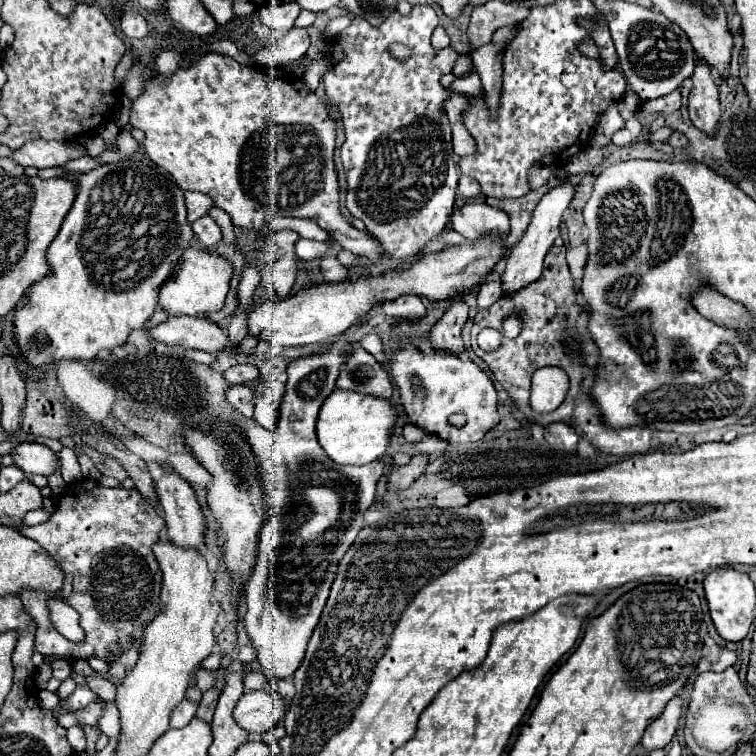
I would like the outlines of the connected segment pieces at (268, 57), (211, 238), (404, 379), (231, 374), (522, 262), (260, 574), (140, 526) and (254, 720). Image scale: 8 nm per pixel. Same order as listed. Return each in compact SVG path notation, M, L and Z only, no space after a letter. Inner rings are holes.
M295 28L287 32L281 40L277 40L277 44L265 46L255 54L251 54L251 60L253 64L287 64L287 62L299 60L307 52L309 42L311 40L307 30Z
M201 216L197 222L193 222L193 232L205 248L215 248L215 244L221 240L221 230L211 216Z
M415 346L397 348L391 356L389 374L393 378L393 384L397 386L401 394L401 404L417 428L447 440L449 444L465 444L465 442L477 442L485 436L489 428L493 428L499 422L497 414L497 392L491 382L491 378L479 368L477 362L465 360L459 354L447 352L447 350L431 350L423 352ZM411 374L417 374L427 390L425 398L417 398L411 388ZM453 414L465 414L467 422L465 426L453 426L449 422L449 416Z
M237 364L229 370L225 370L223 376L233 386L235 384L247 384L247 382L255 382L259 378L259 368L251 366L251 364Z
M567 178L563 180L559 186L555 186L553 190L549 190L541 202L537 204L537 208L533 210L533 220L529 224L529 228L525 230L525 234L521 236L521 240L513 246L511 254L509 254L509 262L507 262L507 268L501 276L503 280L503 290L505 294L511 294L515 292L517 288L523 288L531 282L535 282L535 278L541 276L543 272L543 258L547 254L547 250L553 246L555 238L559 236L559 224L563 220L563 212L569 208L573 196L575 196L575 190L577 190L577 182L573 178Z
M341 334L337 336L335 344L327 352L297 358L287 366L289 380L285 386L285 396L281 400L281 416L275 432L275 442L271 446L271 458L283 458L283 474L287 474L285 480L287 500L281 506L281 510L265 522L261 530L259 558L253 576L245 588L245 596L249 604L245 614L245 630L251 636L263 672L269 676L273 684L279 682L281 678L291 676L299 668L307 642L329 598L339 562L345 556L347 548L351 548L351 544L355 542L359 530L363 528L363 514L373 504L377 480L387 466L381 460L375 460L367 466L339 466L331 458L327 458L327 454L317 442L317 432L315 432L317 416L325 398L335 390L335 382L347 358L347 348L349 348L349 340L345 334Z
M89 478L71 484L47 522L23 526L19 532L35 540L59 564L61 572L71 576L73 592L63 600L79 612L81 628L87 634L85 640L73 644L59 636L49 620L47 600L51 600L51 596L47 592L27 588L21 590L19 598L37 622L35 650L39 650L39 654L61 656L65 660L89 660L97 656L111 664L117 660L111 648L119 648L121 652L127 652L131 646L139 648L143 630L159 614L161 570L151 546L159 538L165 520L147 504L137 488L103 488Z
M251 690L243 694L233 710L235 720L249 732L267 732L281 722L287 700L271 690Z

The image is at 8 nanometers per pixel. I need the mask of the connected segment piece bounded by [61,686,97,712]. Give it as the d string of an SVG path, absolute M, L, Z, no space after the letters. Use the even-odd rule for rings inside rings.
M77 686L77 690L69 696L69 698L65 698L63 700L63 710L65 712L69 712L69 710L77 710L77 708L85 708L87 704L91 704L91 702L95 702L97 698L95 698L95 694L87 688L87 686Z

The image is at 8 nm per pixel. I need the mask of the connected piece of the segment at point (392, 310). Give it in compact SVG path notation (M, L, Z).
M415 294L411 296L399 296L395 300L385 300L383 302L383 312L395 318L413 318L419 320L421 316L425 316L427 308L423 304L423 300Z

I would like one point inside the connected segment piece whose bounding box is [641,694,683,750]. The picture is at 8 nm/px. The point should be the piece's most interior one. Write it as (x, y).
(659, 734)

